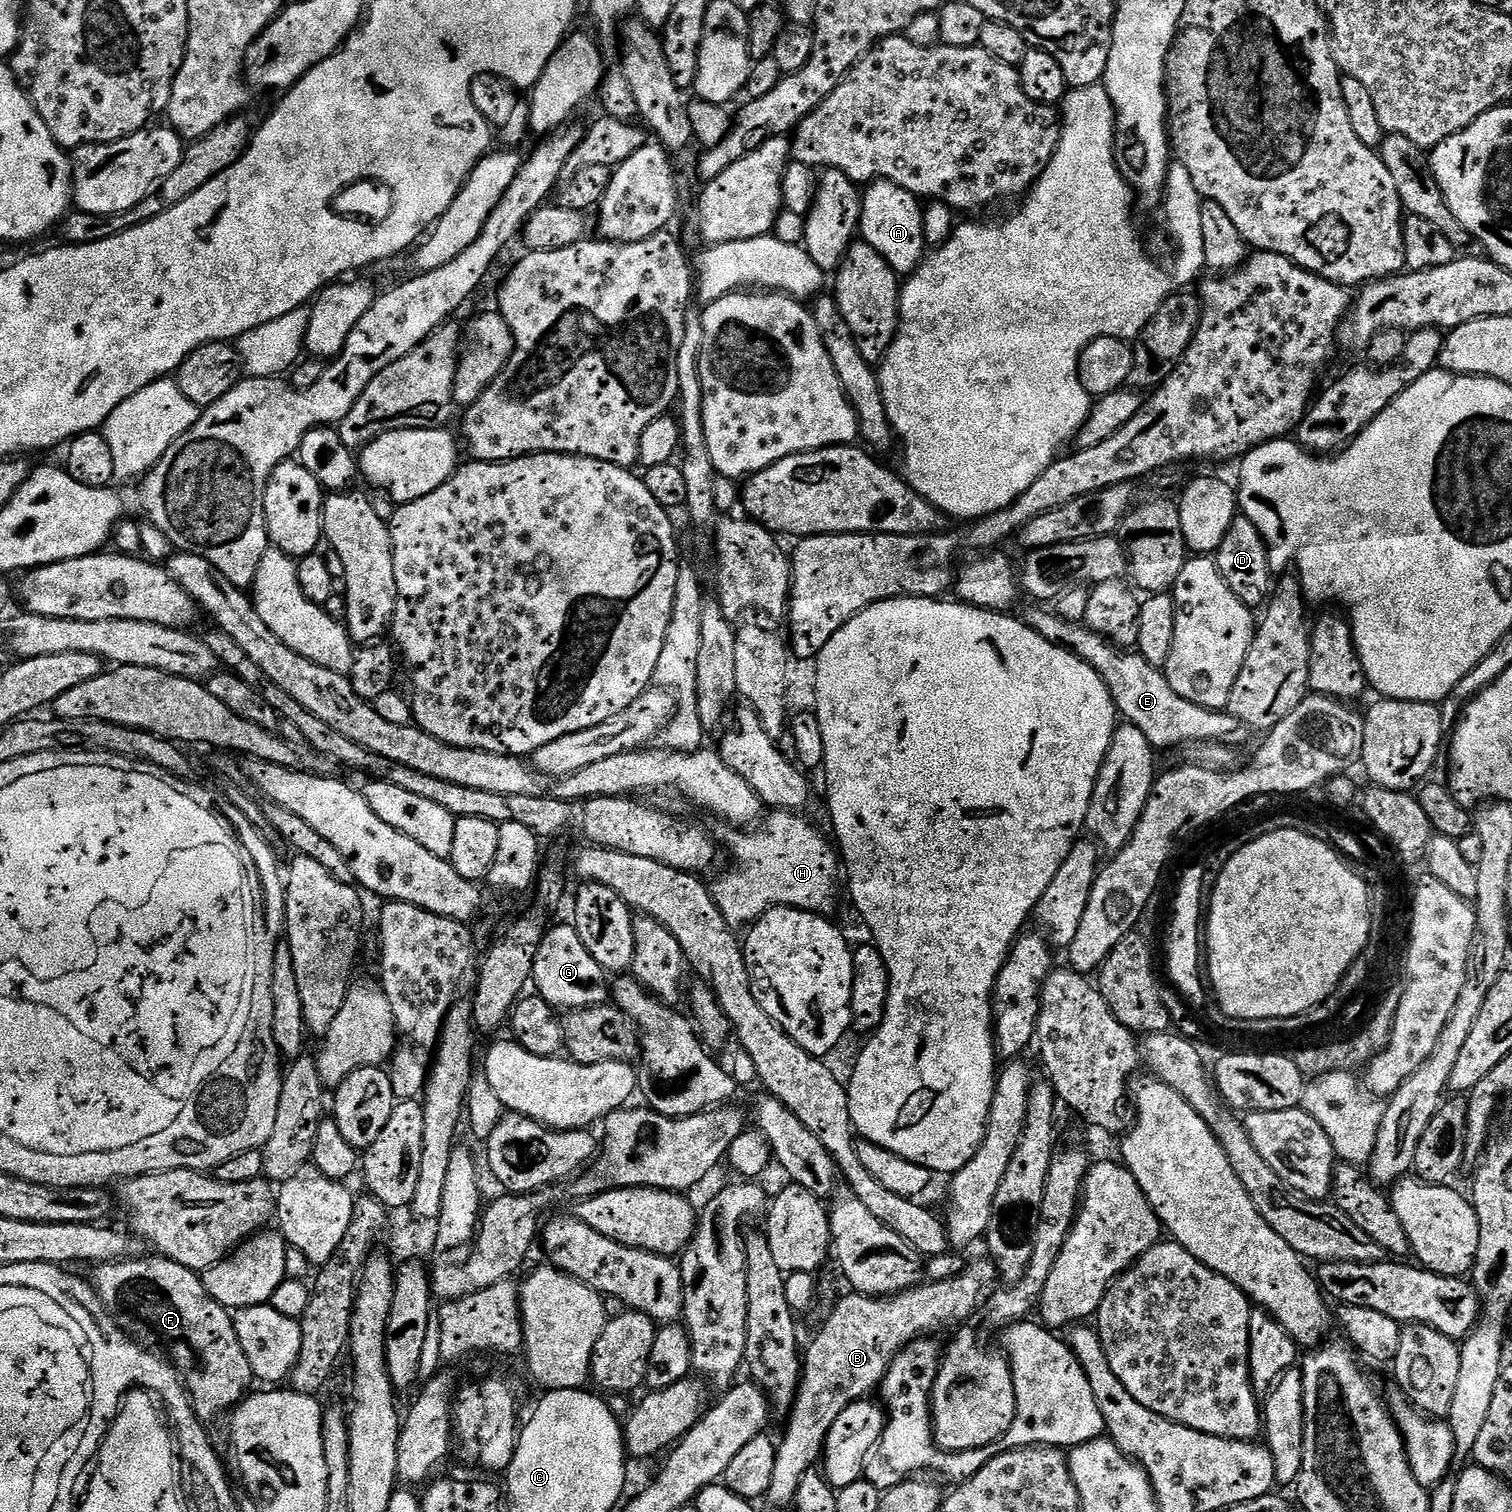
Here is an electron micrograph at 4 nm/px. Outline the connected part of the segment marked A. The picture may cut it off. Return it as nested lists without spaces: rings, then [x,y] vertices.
[[[873,180],[863,189],[860,201],[860,231],[859,239],[865,244],[874,246],[882,258],[901,277],[907,278],[915,272],[926,255],[924,243],[924,208],[921,201],[910,190],[902,190],[889,180]]]

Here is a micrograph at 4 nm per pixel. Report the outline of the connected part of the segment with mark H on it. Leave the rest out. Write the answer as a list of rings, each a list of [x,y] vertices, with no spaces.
[[[776,810],[771,815],[751,830],[732,830],[728,836],[728,852],[733,860],[732,869],[722,873],[710,884],[714,902],[718,910],[722,910],[722,918],[726,918],[726,922],[736,930],[759,920],[773,906],[803,908],[806,912],[828,914],[836,904],[836,879],[839,876],[841,879],[842,864],[833,841],[829,837],[828,841],[799,811]]]

